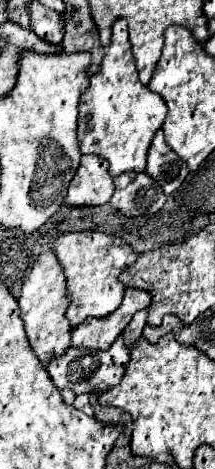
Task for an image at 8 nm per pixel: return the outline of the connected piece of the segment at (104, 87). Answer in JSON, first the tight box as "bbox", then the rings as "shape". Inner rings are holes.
{"bbox":[78,18,166,176],"shape":[[[118,18],[112,24],[112,42],[106,46],[100,70],[88,76],[90,86],[80,96],[78,108],[78,142],[82,154],[96,154],[110,162],[110,174],[120,176],[122,172],[142,172],[146,168],[146,152],[166,118],[166,104],[160,94],[150,92],[138,80],[134,56],[128,42],[128,24]]]}

